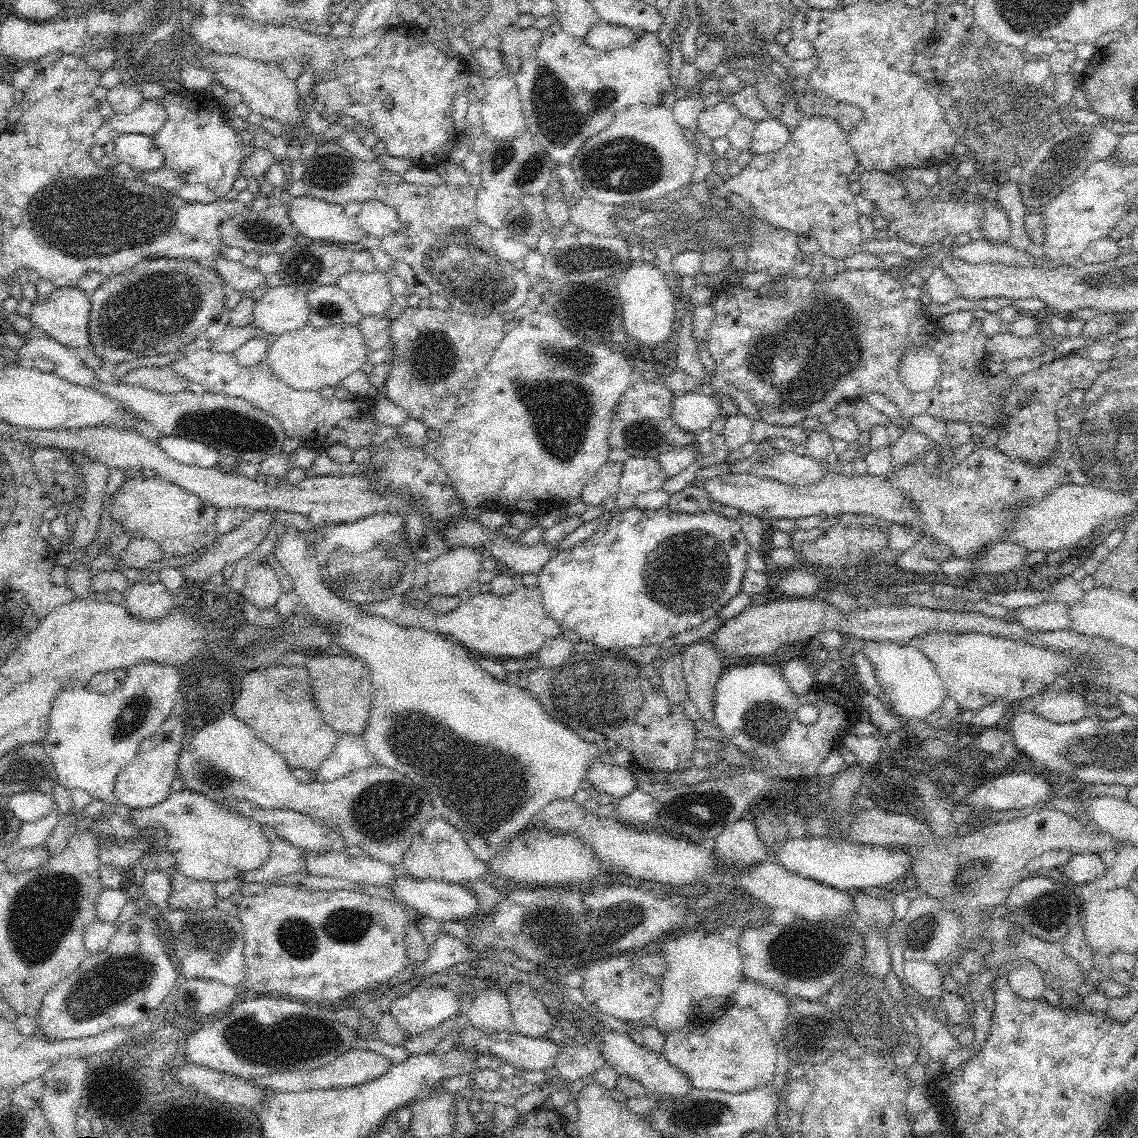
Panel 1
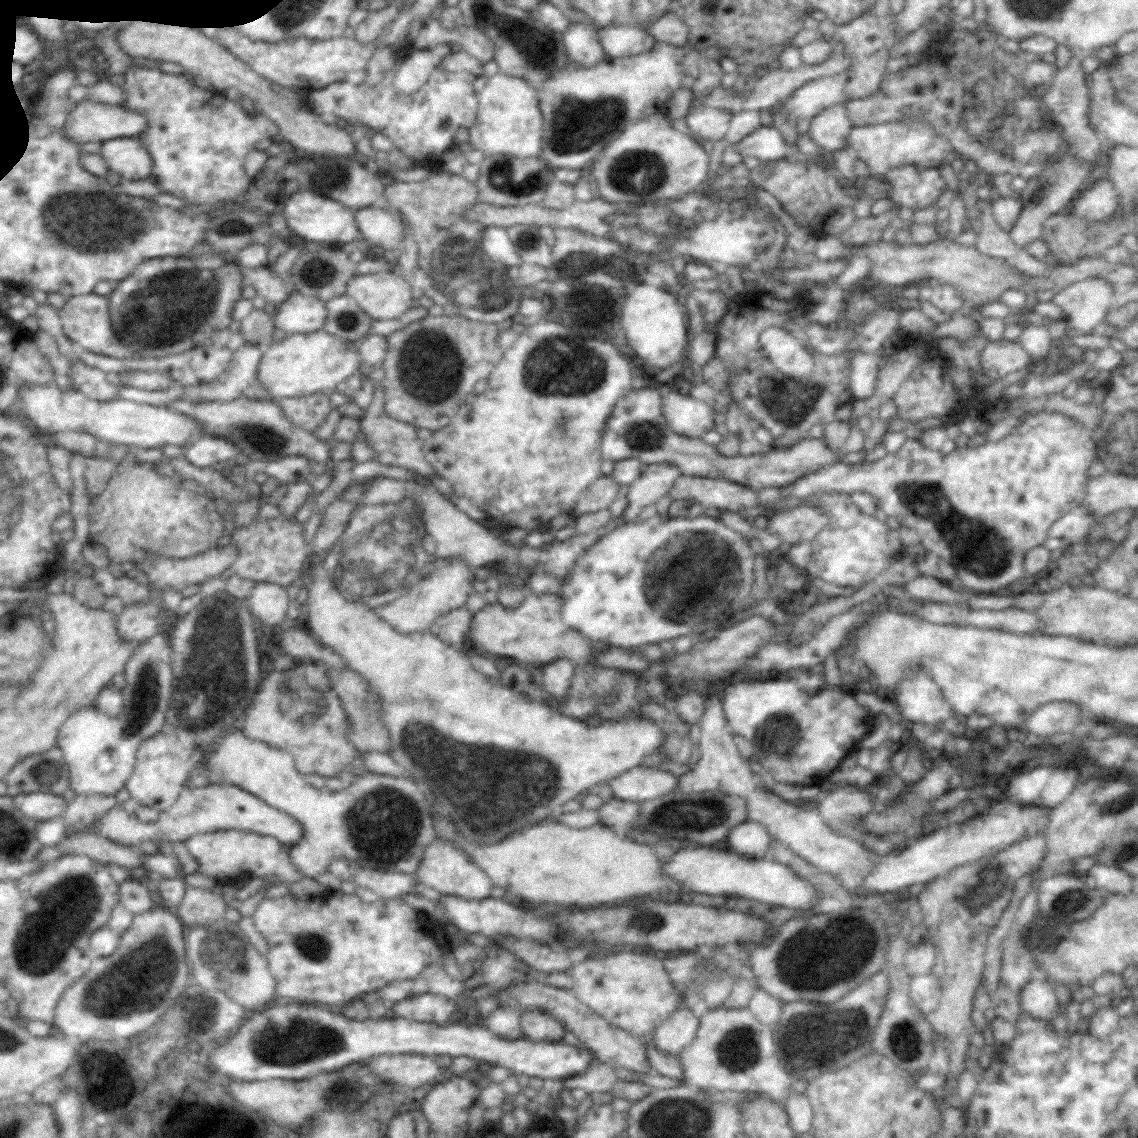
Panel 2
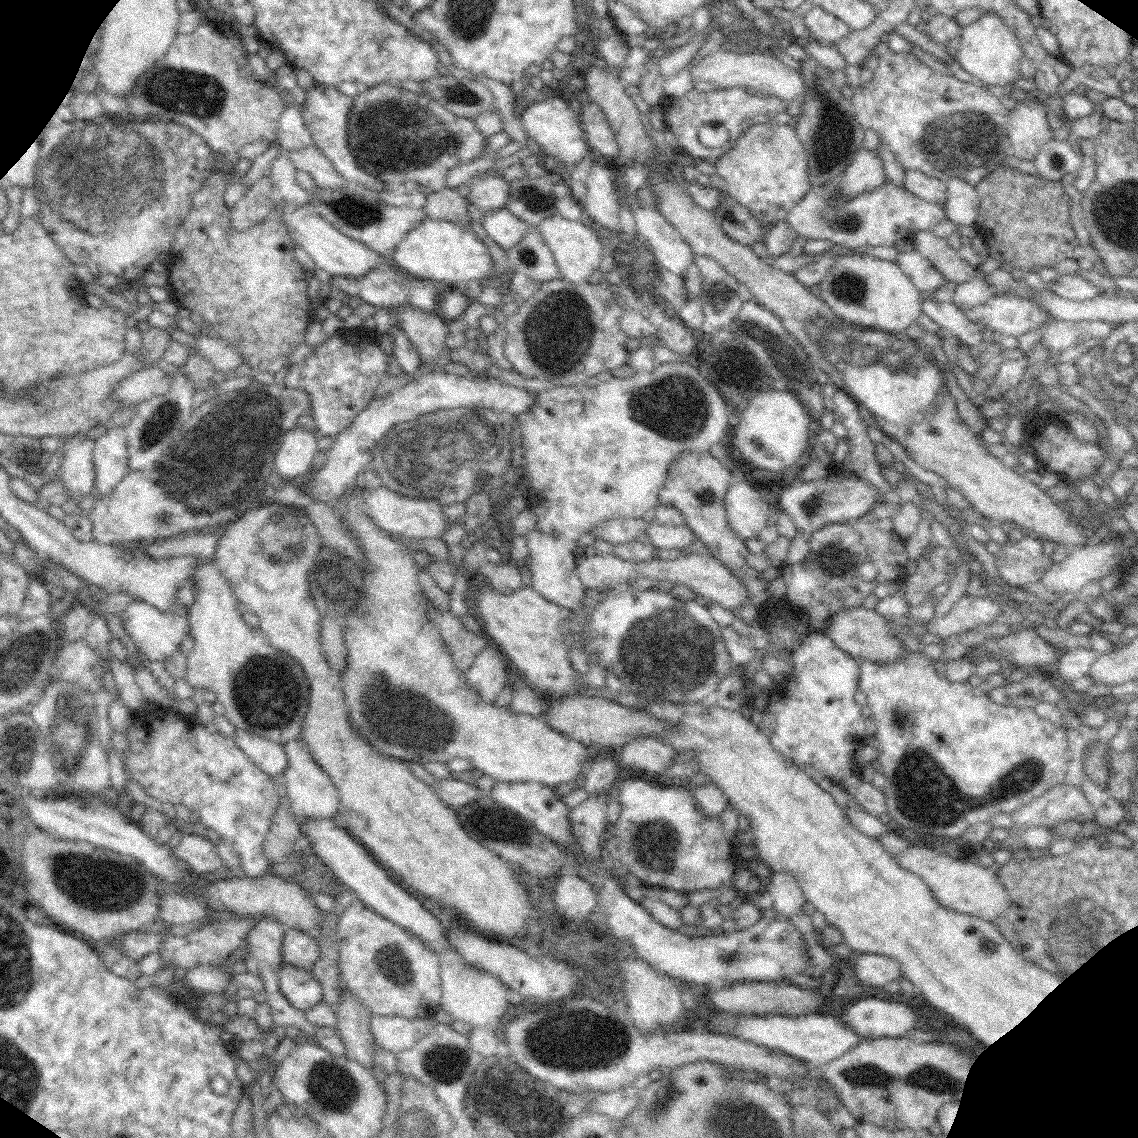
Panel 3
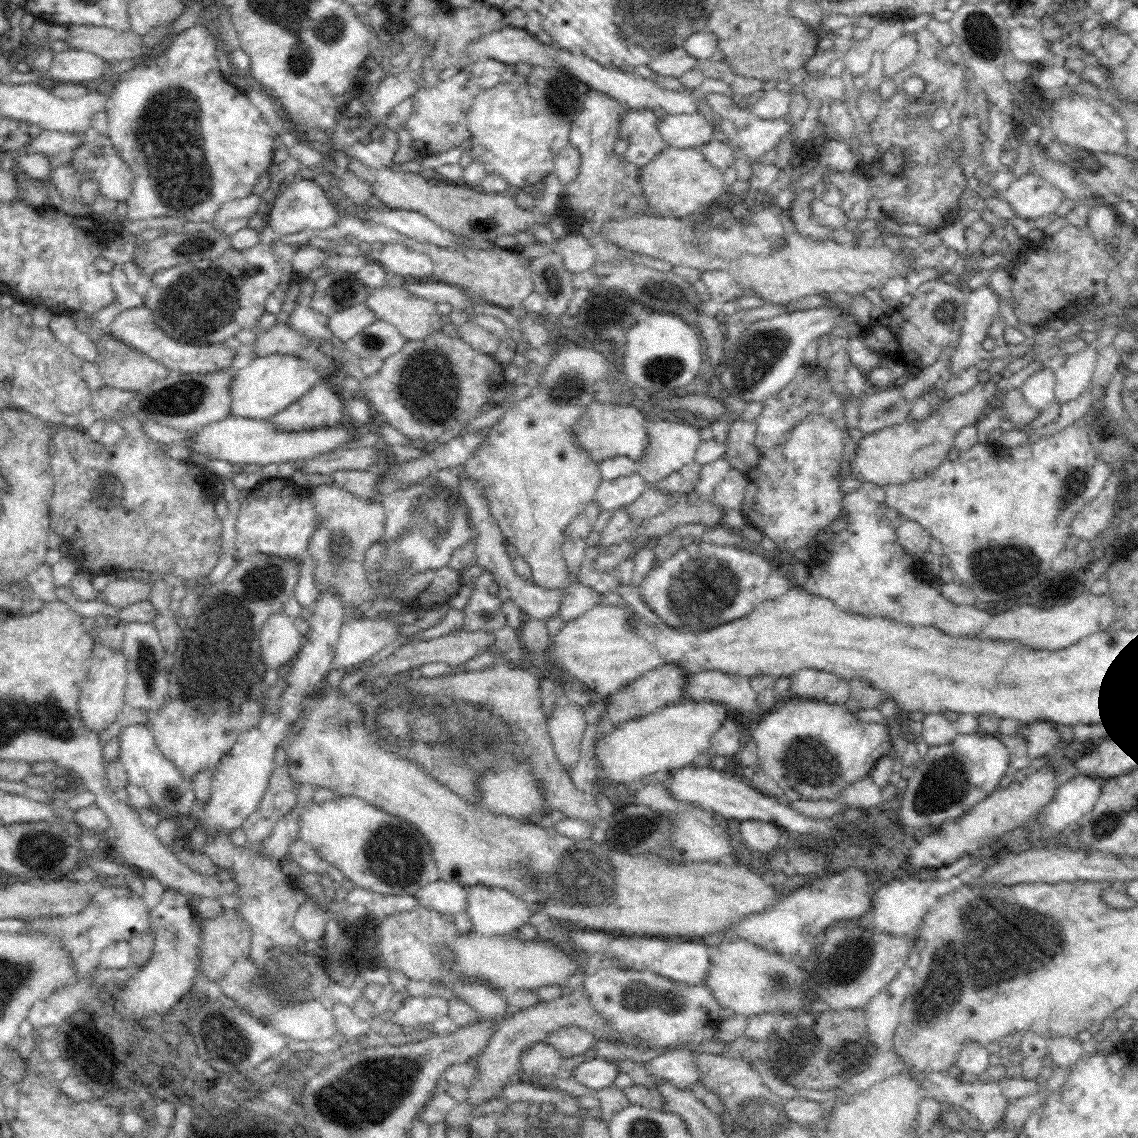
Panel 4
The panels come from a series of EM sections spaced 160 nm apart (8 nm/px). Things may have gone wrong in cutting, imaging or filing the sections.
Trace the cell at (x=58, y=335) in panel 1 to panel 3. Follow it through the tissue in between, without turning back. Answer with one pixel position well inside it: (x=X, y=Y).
(x=325, y=110)

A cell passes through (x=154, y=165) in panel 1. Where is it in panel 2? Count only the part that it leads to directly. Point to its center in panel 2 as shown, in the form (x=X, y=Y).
(x=128, y=158)

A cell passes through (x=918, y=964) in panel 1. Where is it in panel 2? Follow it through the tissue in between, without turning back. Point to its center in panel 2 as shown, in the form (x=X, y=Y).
(x=925, y=990)

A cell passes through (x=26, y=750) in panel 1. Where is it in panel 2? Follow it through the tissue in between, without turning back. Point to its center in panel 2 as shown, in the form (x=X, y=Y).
(x=46, y=772)

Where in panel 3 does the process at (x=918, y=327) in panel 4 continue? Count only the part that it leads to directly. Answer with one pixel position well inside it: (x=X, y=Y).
(x=1021, y=563)

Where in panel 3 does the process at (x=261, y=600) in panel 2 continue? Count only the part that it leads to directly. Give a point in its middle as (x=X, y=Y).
(x=295, y=457)

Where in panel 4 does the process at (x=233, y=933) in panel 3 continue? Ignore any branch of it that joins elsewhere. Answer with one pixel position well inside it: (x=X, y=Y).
(x=501, y=1059)

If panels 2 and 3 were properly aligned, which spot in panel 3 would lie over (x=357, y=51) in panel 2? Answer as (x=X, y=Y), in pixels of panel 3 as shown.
(x=682, y=21)

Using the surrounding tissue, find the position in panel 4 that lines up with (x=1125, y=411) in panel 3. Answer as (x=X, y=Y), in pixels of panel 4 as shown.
(x=943, y=128)

